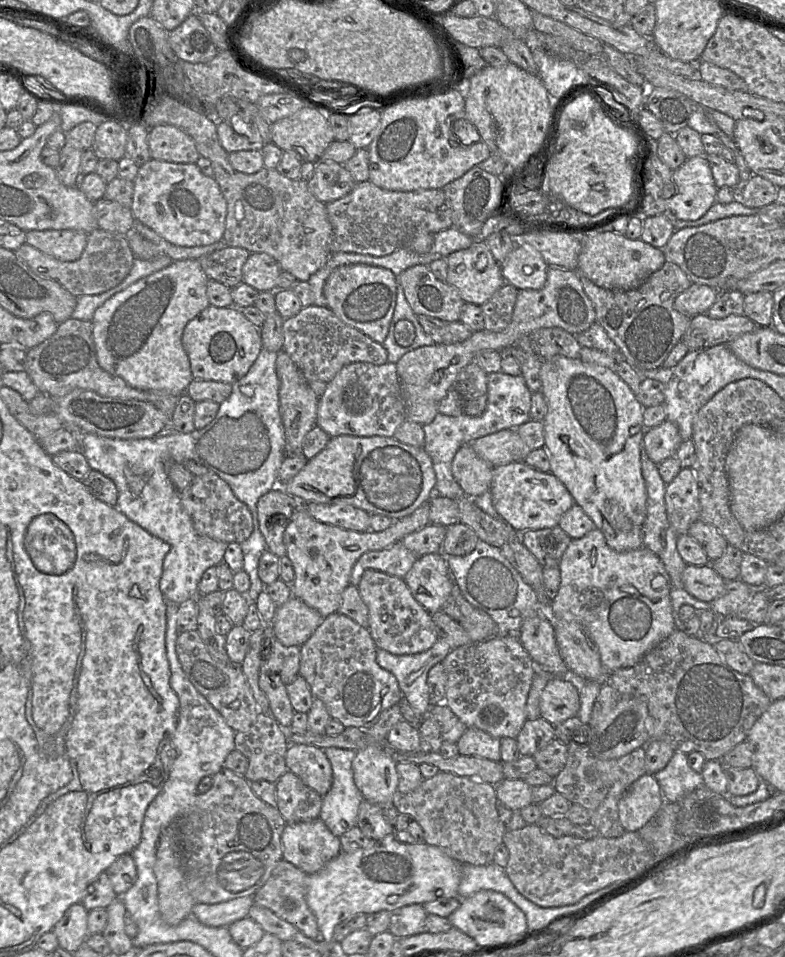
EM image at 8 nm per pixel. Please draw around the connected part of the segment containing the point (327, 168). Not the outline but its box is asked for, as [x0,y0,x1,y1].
[307,160,356,204]

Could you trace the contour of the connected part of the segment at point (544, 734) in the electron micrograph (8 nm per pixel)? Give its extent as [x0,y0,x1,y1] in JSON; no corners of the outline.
[516,718,555,756]

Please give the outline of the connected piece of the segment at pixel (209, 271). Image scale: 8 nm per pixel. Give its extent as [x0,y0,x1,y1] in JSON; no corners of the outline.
[198,245,250,289]

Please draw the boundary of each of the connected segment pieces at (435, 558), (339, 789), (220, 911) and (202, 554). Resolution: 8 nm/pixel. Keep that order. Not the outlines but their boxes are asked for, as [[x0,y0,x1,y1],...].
[[404,553,454,614],[320,747,364,837],[192,895,254,926],[82,348,287,604]]

